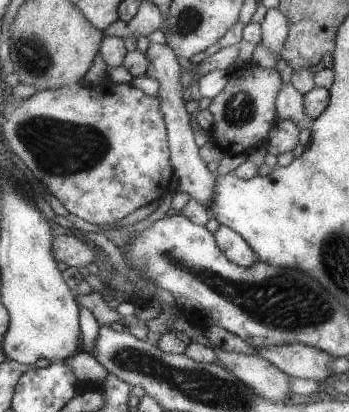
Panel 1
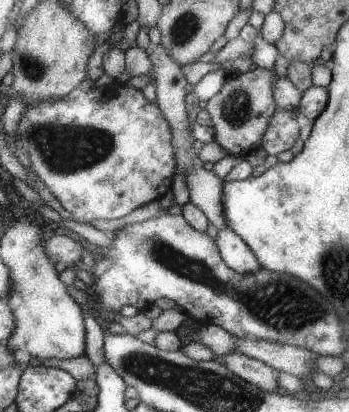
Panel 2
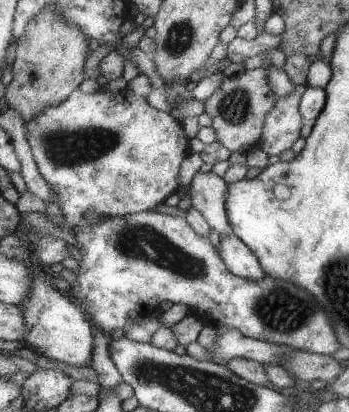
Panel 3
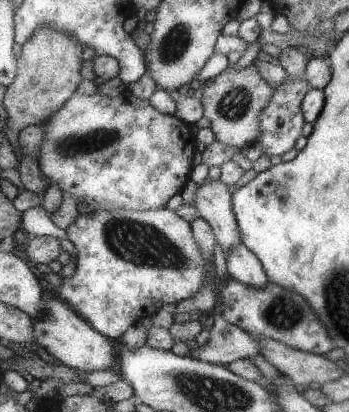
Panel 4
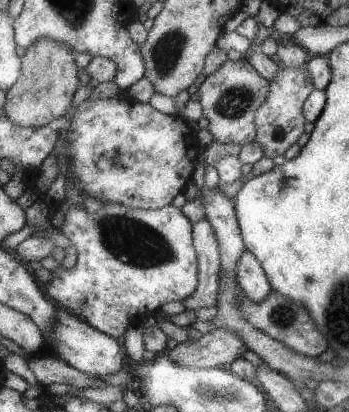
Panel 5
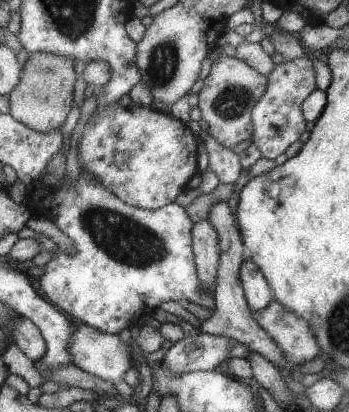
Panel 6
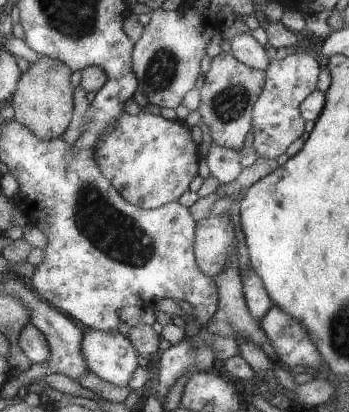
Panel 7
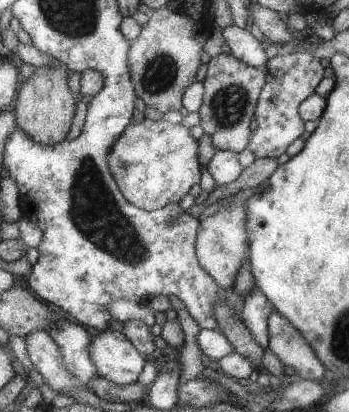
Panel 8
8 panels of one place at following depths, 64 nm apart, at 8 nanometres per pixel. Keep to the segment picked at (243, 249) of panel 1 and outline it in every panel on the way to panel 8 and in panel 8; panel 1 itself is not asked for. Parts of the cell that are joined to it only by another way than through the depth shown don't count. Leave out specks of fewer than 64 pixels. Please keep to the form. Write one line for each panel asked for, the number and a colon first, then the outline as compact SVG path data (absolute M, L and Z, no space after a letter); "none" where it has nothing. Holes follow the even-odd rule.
2: M223 228L217 234L217 246L223 254L223 262L227 262L227 266L239 274L251 274L263 268L257 254L231 228Z
3: M221 236L221 256L227 262L227 266L231 268L231 272L235 272L237 276L245 278L245 280L263 280L267 276L259 256L255 254L255 250L243 242L239 236Z
4: M241 244L229 252L227 272L233 280L241 280L257 290L263 290L271 280L261 258L247 244Z
5: M245 250L245 254L239 258L237 282L243 286L243 292L247 292L257 302L263 302L273 292L273 284L269 280L265 266L249 250Z
6: M247 258L243 262L241 280L243 280L243 286L245 286L245 292L247 292L247 298L249 298L253 312L267 308L275 300L275 290L269 284L267 276L263 274L263 268L259 268L255 260Z
7: M249 264L247 274L243 276L243 280L245 280L245 296L247 296L249 310L253 312L253 316L261 324L263 316L267 312L271 312L271 308L275 306L275 300L271 298L269 290L267 290L267 286L263 282L263 276L251 264Z
8: M257 286L245 296L247 300L247 308L243 314L245 324L251 328L251 332L257 338L257 344L263 348L271 346L271 334L269 334L269 316L273 312L277 312L275 302L271 302L271 298Z

